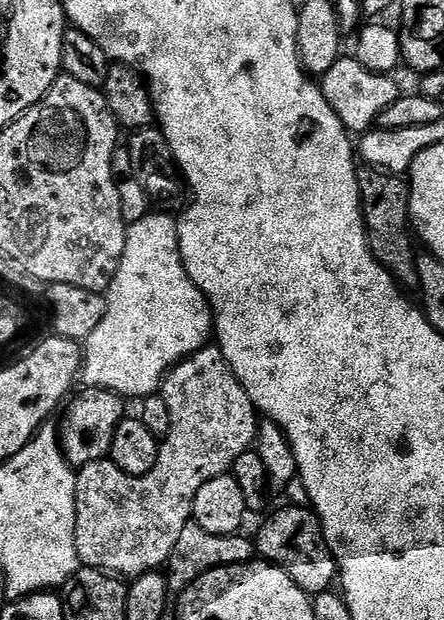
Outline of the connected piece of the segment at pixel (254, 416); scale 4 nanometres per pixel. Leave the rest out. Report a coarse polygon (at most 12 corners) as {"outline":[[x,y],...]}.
{"outline":[[217,345],[167,374],[152,472],[77,471],[76,552],[165,567],[260,415]]}

